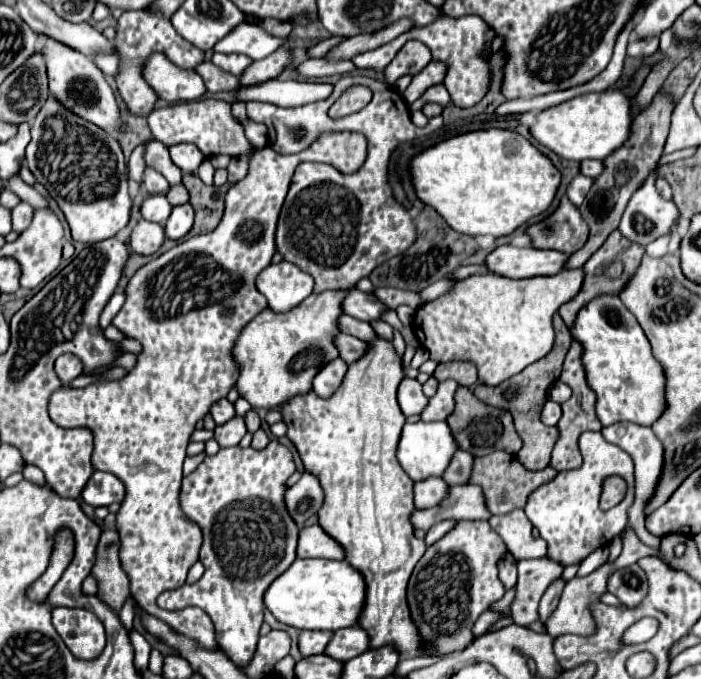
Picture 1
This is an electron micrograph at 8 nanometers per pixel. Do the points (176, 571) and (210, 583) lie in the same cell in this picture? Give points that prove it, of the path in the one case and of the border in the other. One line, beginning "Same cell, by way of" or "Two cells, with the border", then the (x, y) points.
Two cells, with the border (187, 584), (183, 584), (178, 589), (163, 592), (157, 598), (157, 604), (165, 610), (180, 610), (189, 606), (203, 609), (213, 621), (216, 638)

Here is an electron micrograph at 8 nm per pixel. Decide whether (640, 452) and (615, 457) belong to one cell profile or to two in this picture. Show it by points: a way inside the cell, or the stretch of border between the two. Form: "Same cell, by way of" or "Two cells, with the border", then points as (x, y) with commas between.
Two cells, with the border (601, 431), (606, 441), (619, 445), (634, 461), (636, 487), (634, 487), (634, 503), (628, 509), (627, 528)

